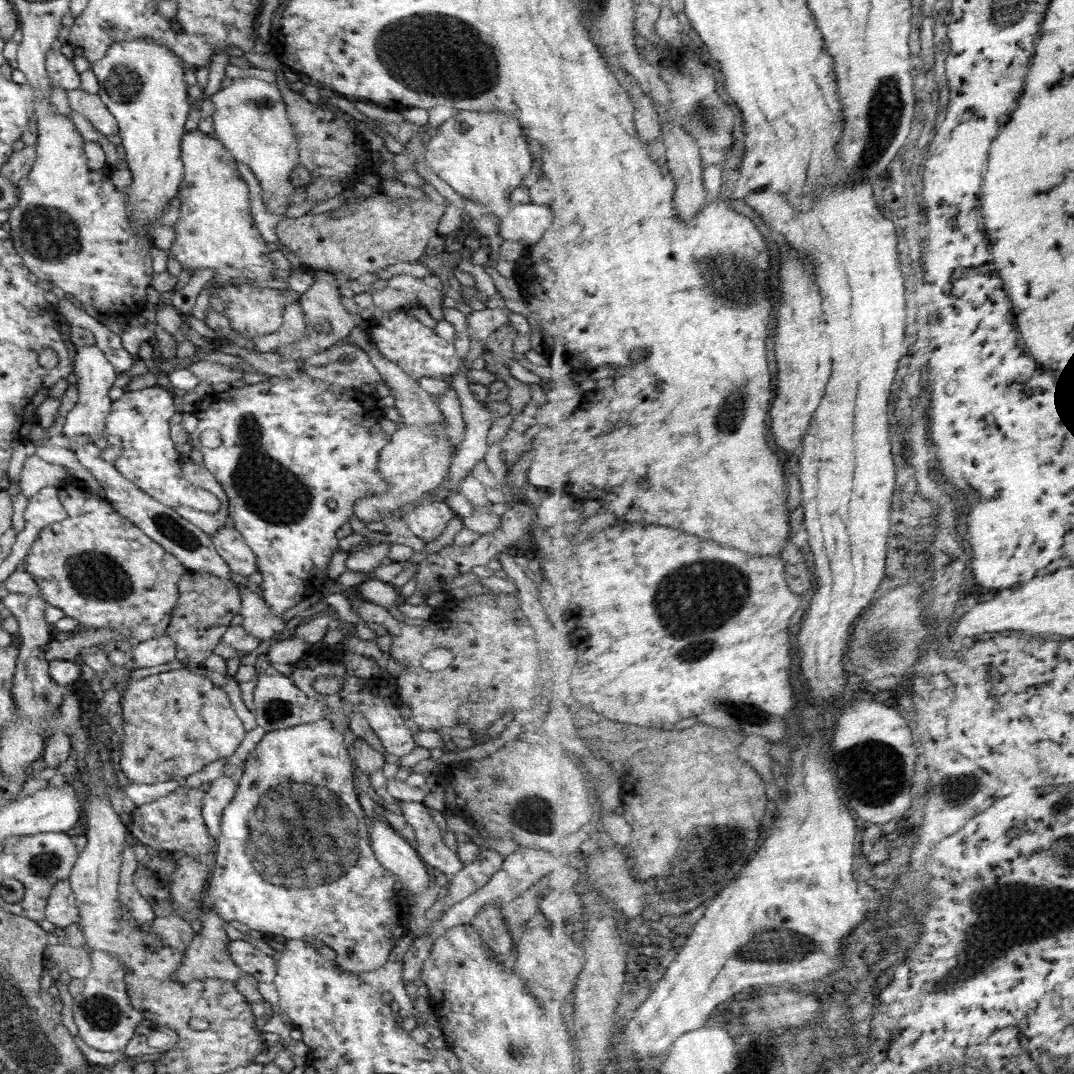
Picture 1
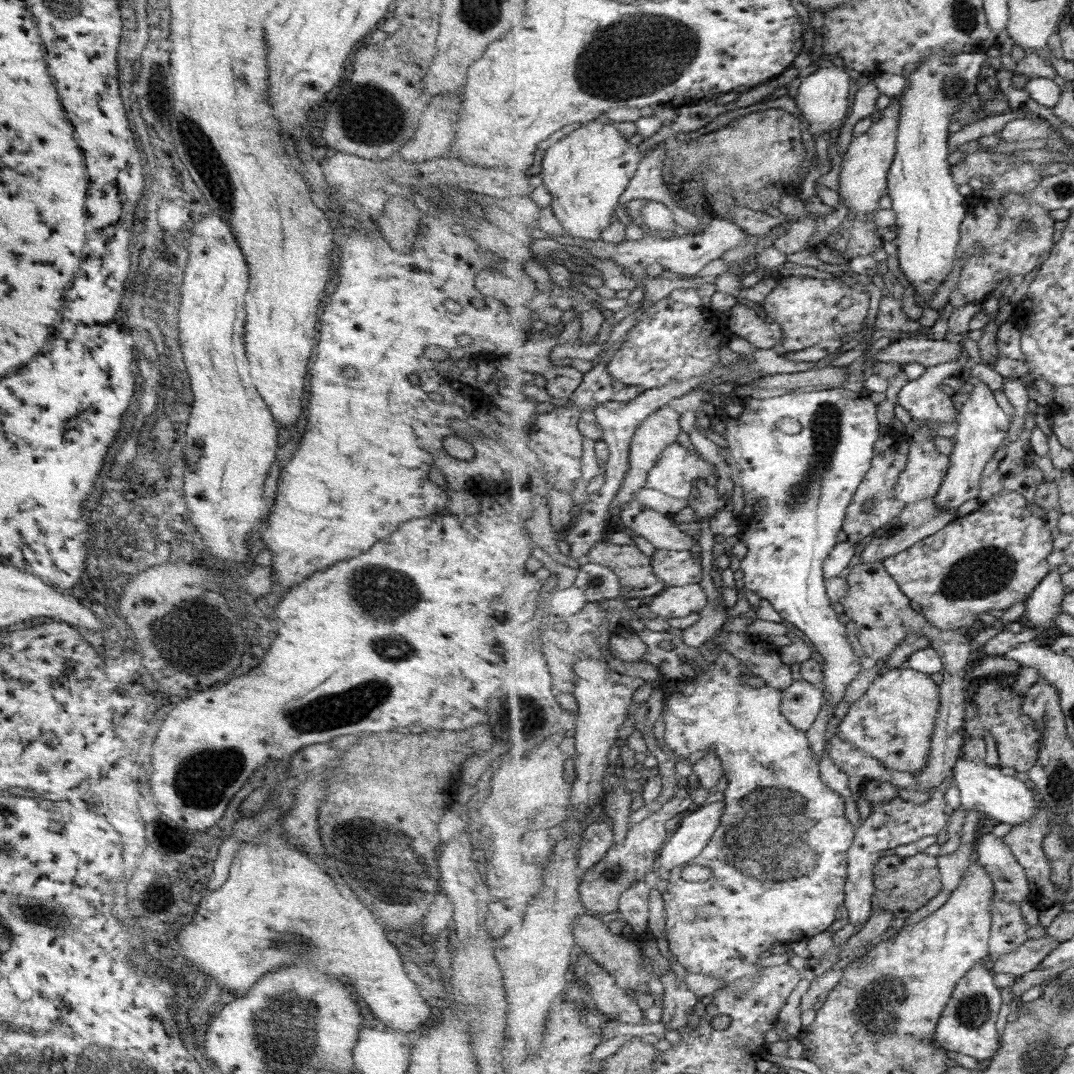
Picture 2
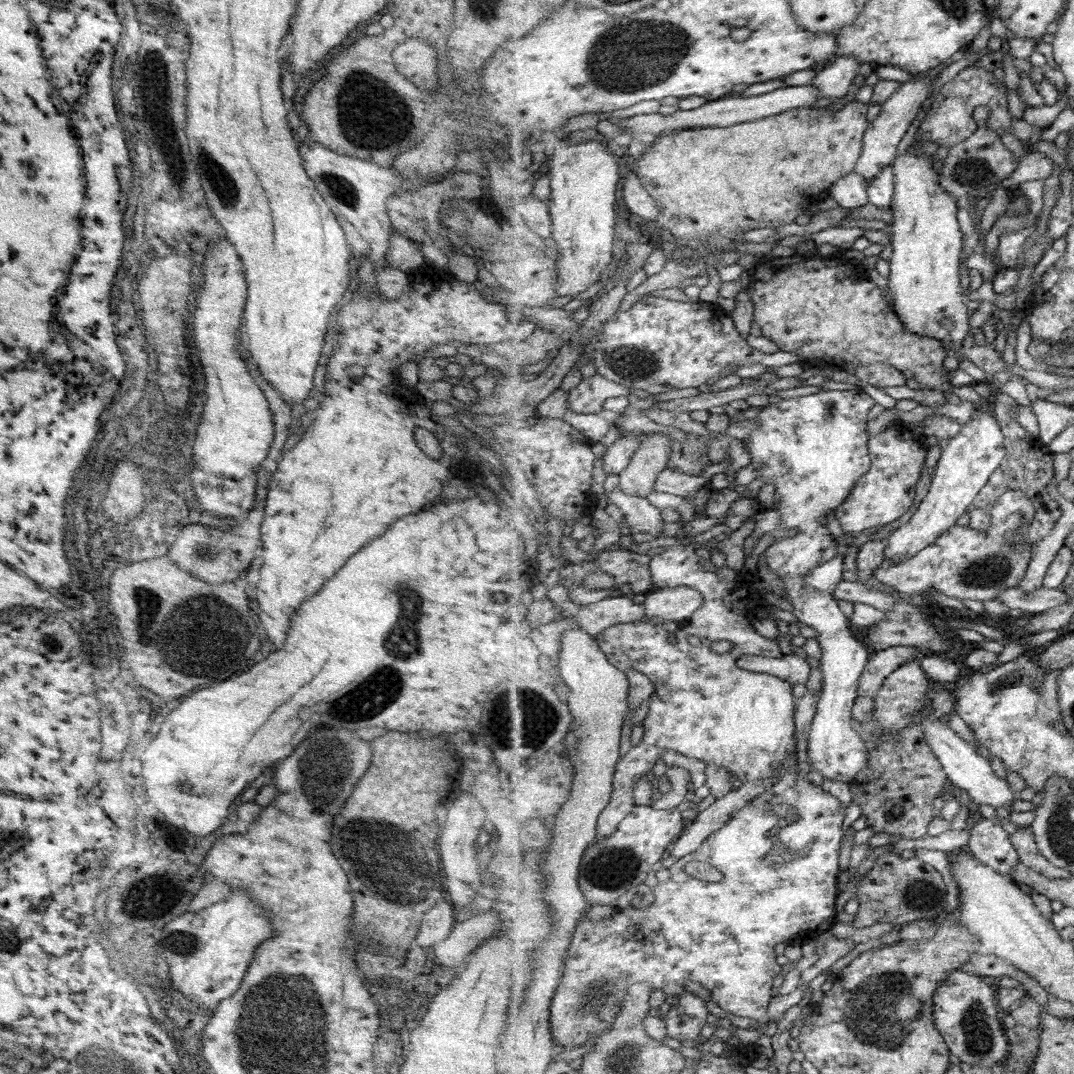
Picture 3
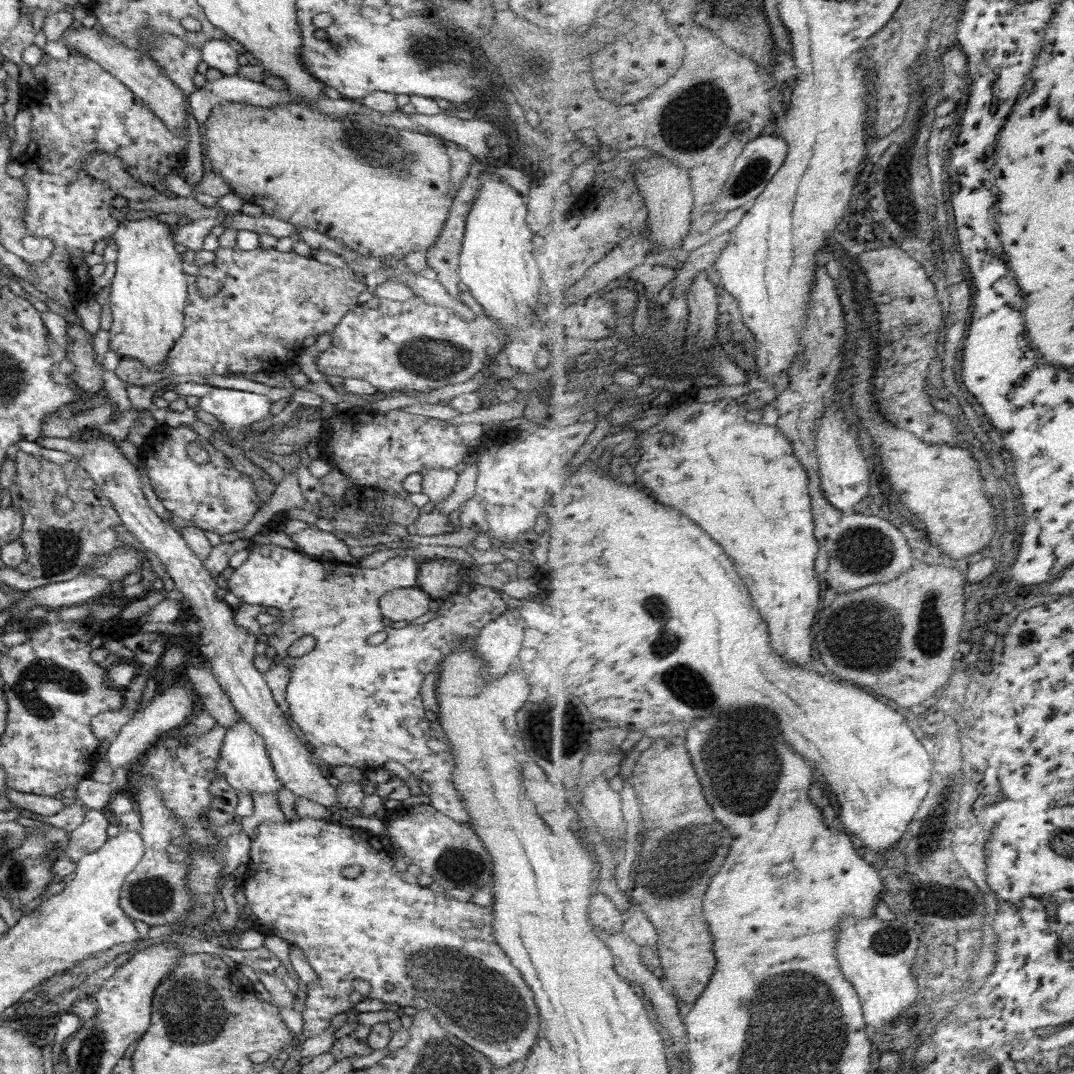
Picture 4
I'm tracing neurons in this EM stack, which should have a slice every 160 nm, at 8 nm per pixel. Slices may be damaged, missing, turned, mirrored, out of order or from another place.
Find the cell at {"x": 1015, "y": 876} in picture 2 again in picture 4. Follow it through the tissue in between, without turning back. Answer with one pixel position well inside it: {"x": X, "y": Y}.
{"x": 85, "y": 839}

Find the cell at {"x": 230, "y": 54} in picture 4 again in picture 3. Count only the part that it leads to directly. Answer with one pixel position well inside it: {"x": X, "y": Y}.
{"x": 836, "y": 79}

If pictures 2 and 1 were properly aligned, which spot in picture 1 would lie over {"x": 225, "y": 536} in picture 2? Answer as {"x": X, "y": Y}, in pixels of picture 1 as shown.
{"x": 848, "y": 536}

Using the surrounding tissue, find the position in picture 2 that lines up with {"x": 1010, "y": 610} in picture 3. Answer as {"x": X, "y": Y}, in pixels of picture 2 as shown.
{"x": 1010, "y": 610}

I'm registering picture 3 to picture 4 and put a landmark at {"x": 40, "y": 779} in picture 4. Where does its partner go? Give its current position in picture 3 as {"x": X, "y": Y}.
{"x": 1033, "y": 779}

